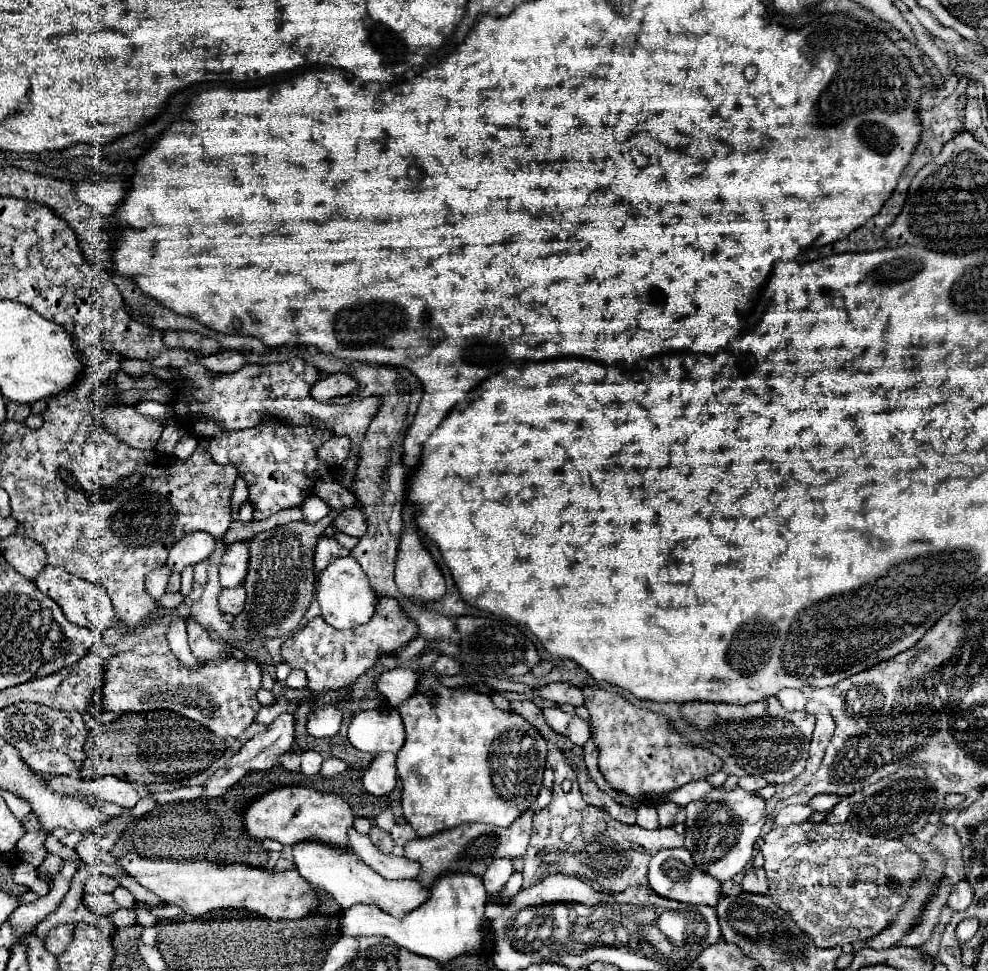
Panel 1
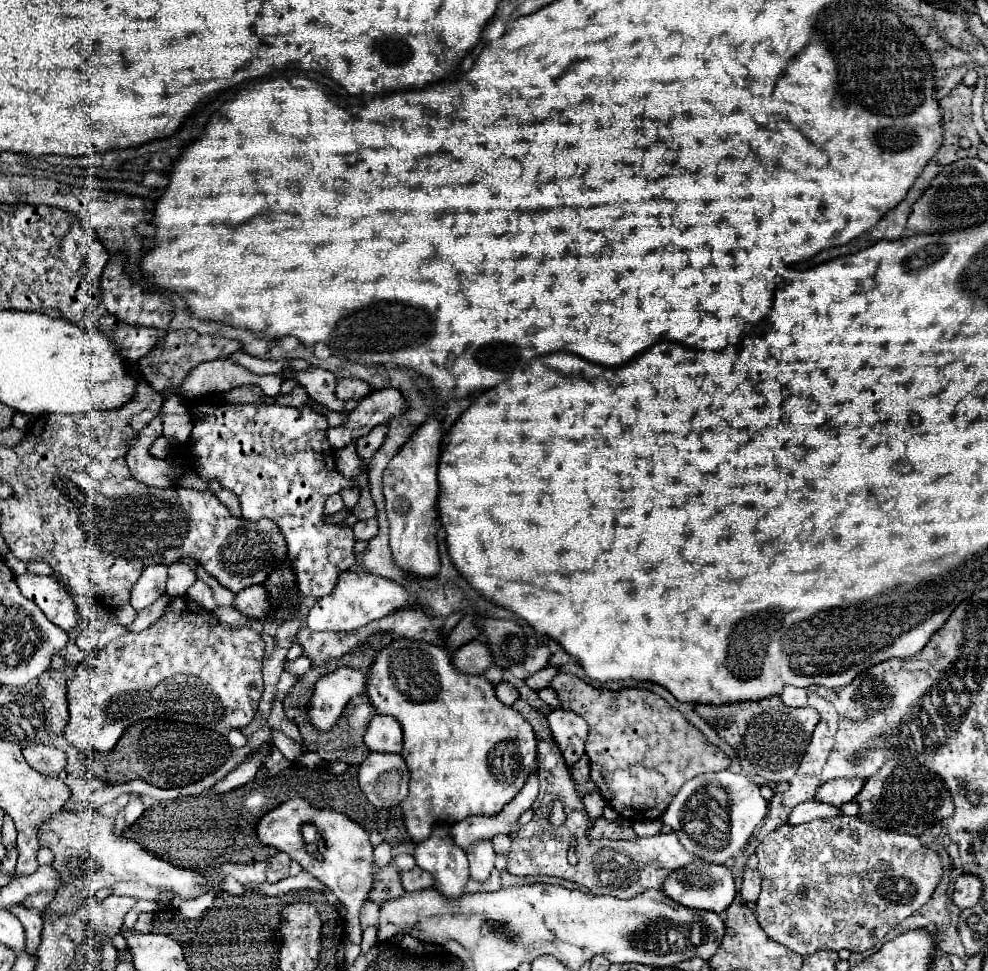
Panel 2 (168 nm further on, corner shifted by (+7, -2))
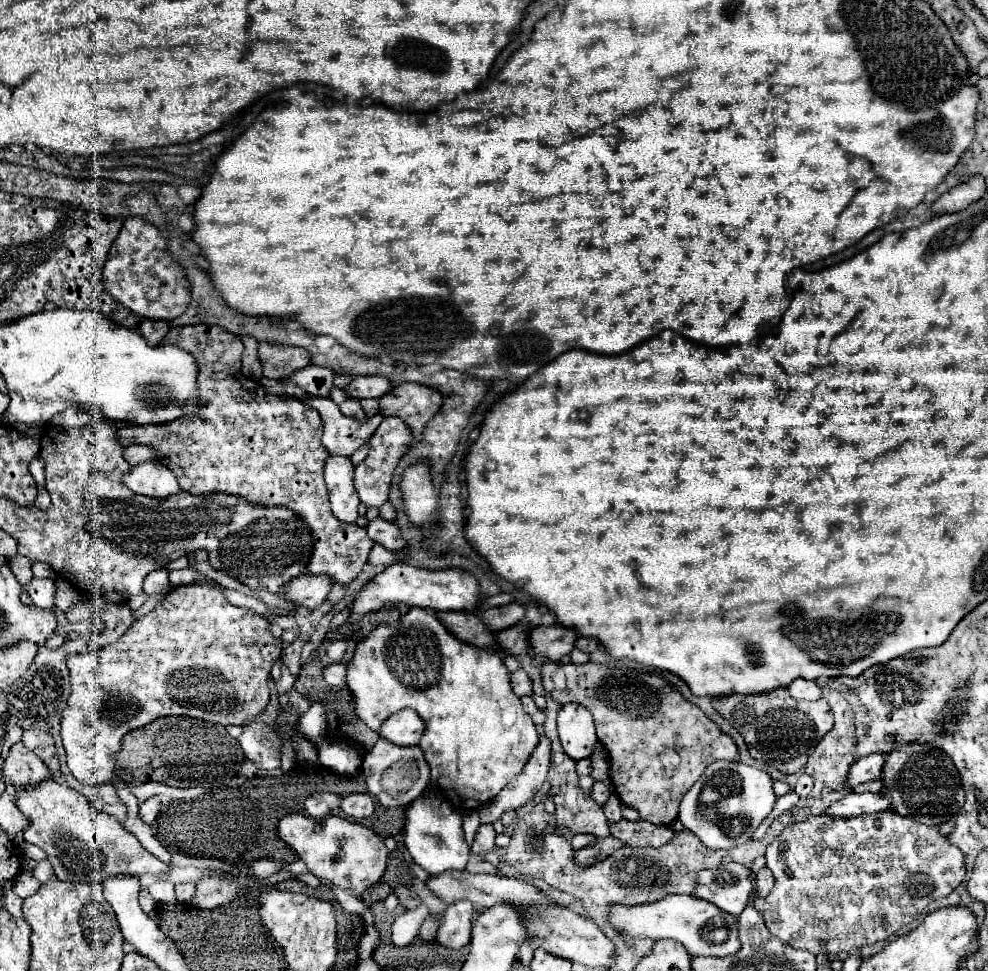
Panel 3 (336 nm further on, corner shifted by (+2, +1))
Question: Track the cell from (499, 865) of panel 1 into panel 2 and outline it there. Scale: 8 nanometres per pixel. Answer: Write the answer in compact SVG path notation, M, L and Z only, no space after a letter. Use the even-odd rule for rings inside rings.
M478 839L466 849L468 861L470 861L470 877L476 881L486 881L490 877L490 871L494 869L496 853L492 849L490 839Z

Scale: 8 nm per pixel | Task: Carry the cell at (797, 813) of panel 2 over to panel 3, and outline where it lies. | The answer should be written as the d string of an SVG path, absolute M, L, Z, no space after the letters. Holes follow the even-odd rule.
M849 792L841 800L833 802L825 810L825 816L847 818L847 816L859 816L859 814L873 814L873 812L889 810L889 806L891 806L891 802L887 798L883 798L881 794L867 794L867 792L865 794L855 794L855 792Z

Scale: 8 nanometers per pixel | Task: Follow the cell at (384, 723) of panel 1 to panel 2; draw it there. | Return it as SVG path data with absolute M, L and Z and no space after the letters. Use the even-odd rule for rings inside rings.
M374 715L370 721L364 743L370 751L382 751L382 753L400 753L402 751L402 725L396 717L390 715Z

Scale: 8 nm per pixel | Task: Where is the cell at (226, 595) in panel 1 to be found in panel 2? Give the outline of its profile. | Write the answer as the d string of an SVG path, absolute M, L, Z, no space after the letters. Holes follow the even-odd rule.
M252 585L236 593L236 609L252 619L270 619L274 615L274 607L270 605L270 595L262 585Z

